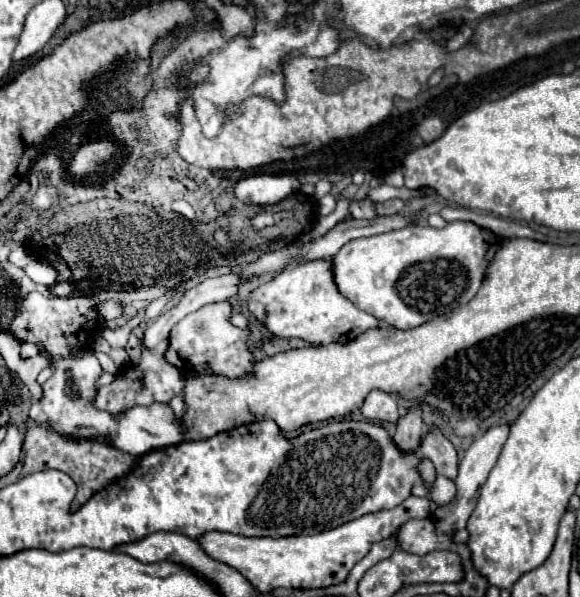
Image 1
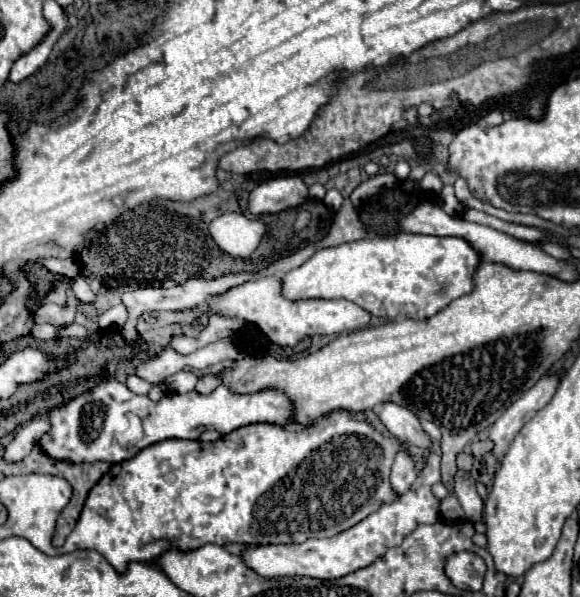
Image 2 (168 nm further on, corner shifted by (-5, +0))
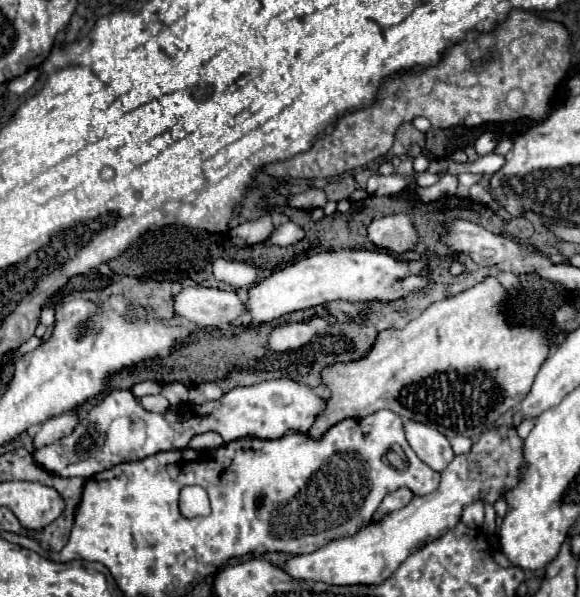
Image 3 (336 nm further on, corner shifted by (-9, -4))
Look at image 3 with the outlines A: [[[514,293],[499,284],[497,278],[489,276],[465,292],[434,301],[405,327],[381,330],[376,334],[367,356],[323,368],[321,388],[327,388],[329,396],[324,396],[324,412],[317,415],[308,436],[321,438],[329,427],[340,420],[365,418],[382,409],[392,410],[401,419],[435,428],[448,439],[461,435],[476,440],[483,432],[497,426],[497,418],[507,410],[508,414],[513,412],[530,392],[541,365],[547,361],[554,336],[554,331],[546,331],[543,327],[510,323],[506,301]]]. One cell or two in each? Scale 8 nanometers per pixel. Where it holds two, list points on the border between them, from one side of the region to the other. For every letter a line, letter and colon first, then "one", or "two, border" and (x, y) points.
A: one

